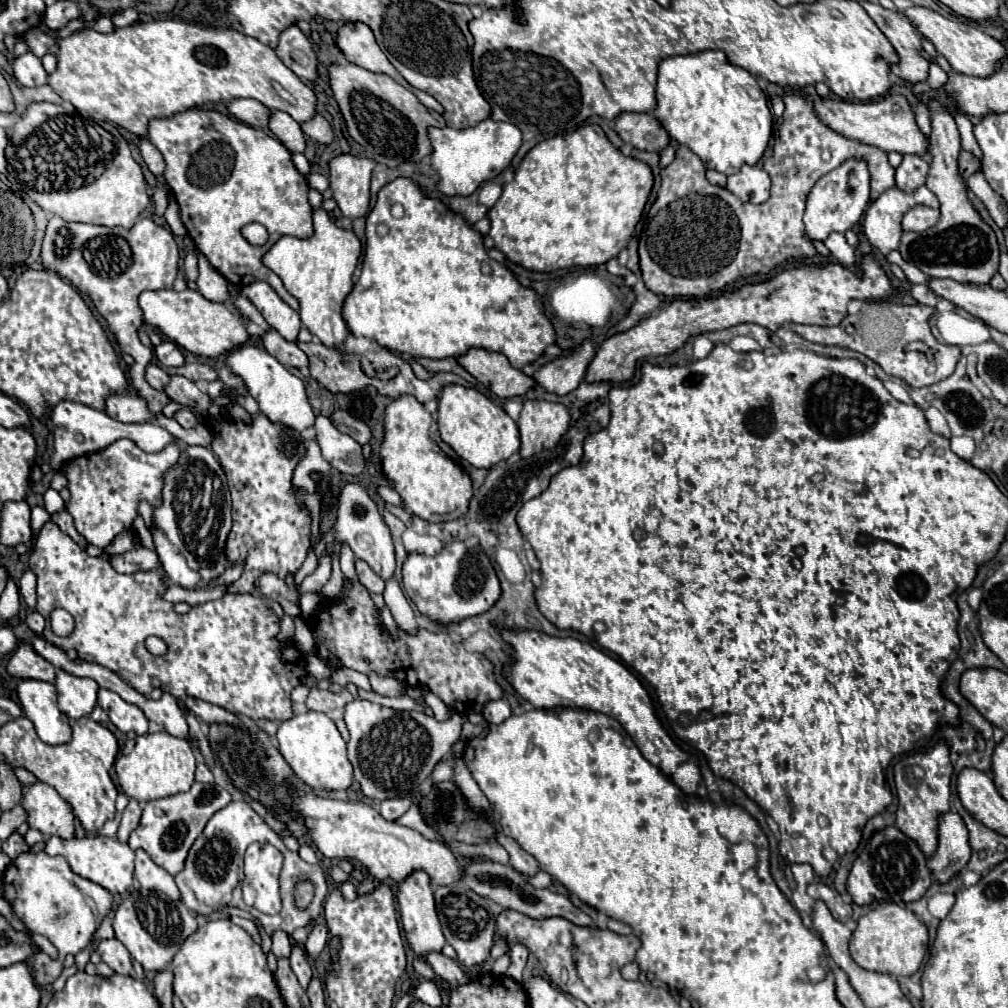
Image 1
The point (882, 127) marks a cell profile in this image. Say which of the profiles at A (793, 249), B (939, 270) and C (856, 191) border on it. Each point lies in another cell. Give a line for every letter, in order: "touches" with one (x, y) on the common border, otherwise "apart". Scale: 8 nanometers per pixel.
A: touches (841, 133)
B: touches (929, 146)
C: apart

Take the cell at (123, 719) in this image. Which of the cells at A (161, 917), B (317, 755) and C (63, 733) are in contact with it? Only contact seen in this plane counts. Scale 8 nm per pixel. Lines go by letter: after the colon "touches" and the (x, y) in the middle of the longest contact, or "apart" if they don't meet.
A: apart
B: apart
C: apart

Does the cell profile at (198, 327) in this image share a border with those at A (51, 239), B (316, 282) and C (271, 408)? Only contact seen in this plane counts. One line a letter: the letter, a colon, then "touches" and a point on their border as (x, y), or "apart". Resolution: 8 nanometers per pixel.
A: touches (140, 305)
B: apart
C: touches (235, 348)

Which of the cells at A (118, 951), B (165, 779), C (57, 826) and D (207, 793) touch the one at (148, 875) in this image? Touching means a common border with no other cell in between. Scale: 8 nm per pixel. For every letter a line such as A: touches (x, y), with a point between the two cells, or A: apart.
A: apart
B: apart
C: apart
D: touches (154, 861)

